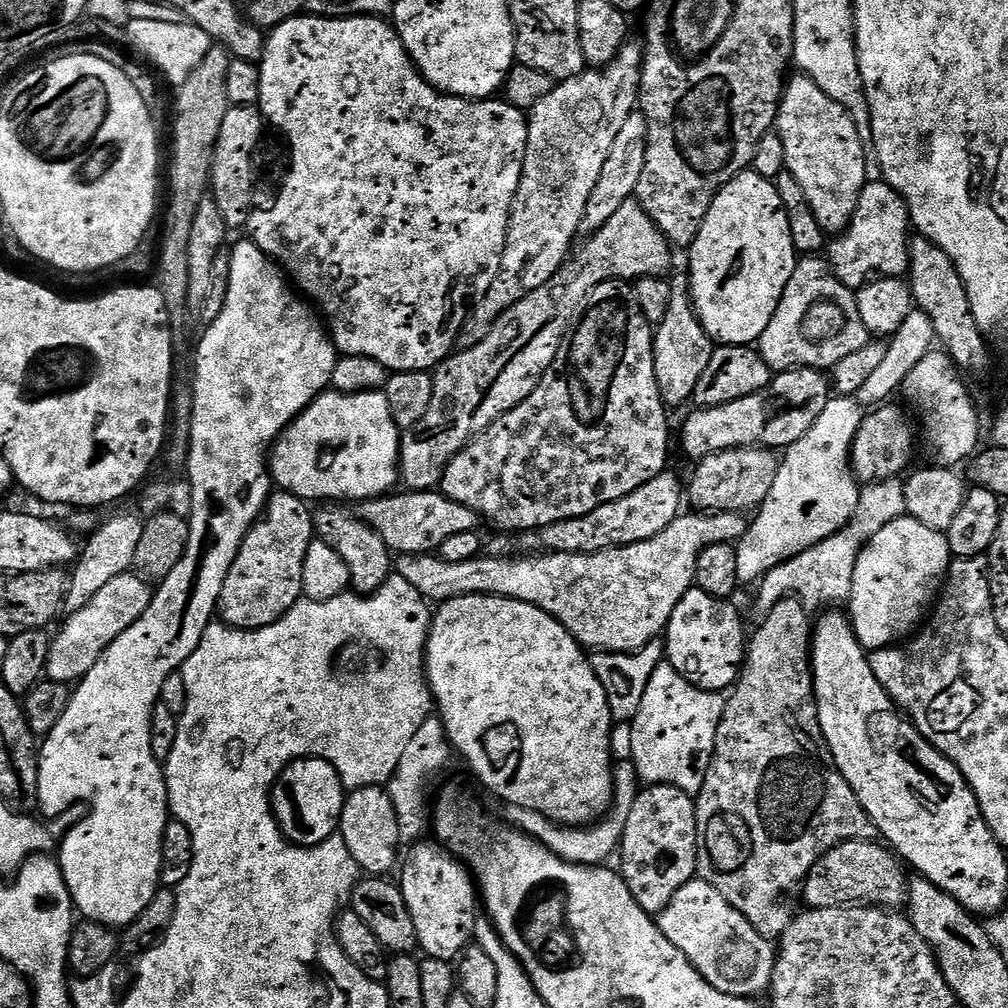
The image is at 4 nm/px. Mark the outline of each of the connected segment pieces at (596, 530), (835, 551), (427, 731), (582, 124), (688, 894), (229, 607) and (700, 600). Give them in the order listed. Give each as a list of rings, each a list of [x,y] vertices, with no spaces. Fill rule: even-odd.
[[[665,470],[654,477],[646,486],[634,490],[634,494],[626,494],[626,498],[618,498],[618,502],[610,502],[606,506],[598,506],[590,514],[582,518],[570,518],[562,522],[554,522],[550,526],[535,532],[516,534],[500,534],[495,538],[491,551],[496,554],[512,554],[516,547],[524,554],[536,554],[543,550],[553,552],[604,552],[607,548],[621,548],[627,544],[637,544],[643,540],[654,538],[654,534],[662,534],[670,522],[681,515],[680,496],[682,500],[682,484]]]
[[[903,479],[879,480],[876,484],[861,487],[858,506],[850,522],[846,522],[842,530],[818,542],[818,546],[799,552],[794,558],[782,562],[762,577],[758,584],[760,593],[756,596],[757,610],[760,614],[767,614],[770,610],[774,610],[779,600],[785,598],[795,598],[813,609],[814,607],[823,609],[825,606],[843,605],[852,595],[858,556],[862,554],[870,538],[874,538],[874,534],[878,534],[882,526],[890,526],[890,522],[905,515],[907,511]],[[823,604],[828,605],[823,606]]]
[[[432,714],[418,728],[414,737],[410,738],[401,761],[398,762],[396,771],[391,773],[389,784],[386,784],[388,797],[394,803],[395,814],[398,816],[399,840],[402,844],[408,840],[415,841],[424,828],[424,796],[422,790],[424,782],[429,774],[434,774],[442,769],[452,755],[451,744],[448,743],[448,736],[445,734],[445,726],[439,715]]]
[[[629,42],[621,48],[614,62],[607,64],[604,69],[585,70],[579,76],[559,81],[550,90],[550,94],[527,113],[526,158],[508,219],[508,241],[502,254],[502,266],[490,290],[486,290],[484,297],[468,313],[460,331],[460,348],[478,346],[478,342],[482,342],[486,334],[490,334],[494,322],[498,322],[498,318],[502,318],[502,314],[506,314],[506,310],[510,310],[514,302],[522,302],[526,294],[538,290],[538,286],[546,286],[546,282],[550,282],[550,278],[554,278],[554,274],[558,274],[558,270],[569,259],[577,243],[580,223],[586,214],[586,202],[590,194],[594,194],[594,186],[598,186],[598,177],[602,174],[602,166],[606,166],[606,158],[614,146],[614,138],[618,138],[618,130],[626,126],[626,118],[630,118],[630,114],[637,111],[643,62],[641,45]]]
[[[694,878],[674,894],[670,906],[658,913],[657,924],[678,946],[682,954],[714,986],[714,990],[722,990],[722,994],[731,996],[747,996],[760,998],[772,987],[772,975],[778,955],[773,941],[767,940],[752,923],[742,915],[710,882]]]
[[[276,490],[268,497],[260,519],[246,534],[222,586],[218,616],[228,627],[265,628],[281,620],[301,600],[302,566],[306,566],[306,550],[310,550],[314,539],[313,515],[313,509],[299,496]]]
[[[693,586],[678,606],[666,629],[666,660],[694,686],[723,693],[739,681],[746,655],[744,620],[727,599],[711,596]]]

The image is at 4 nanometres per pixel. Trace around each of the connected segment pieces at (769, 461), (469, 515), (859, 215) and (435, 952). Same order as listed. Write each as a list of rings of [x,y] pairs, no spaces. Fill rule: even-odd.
[[[731,448],[725,452],[715,452],[695,465],[692,472],[692,485],[687,485],[686,496],[692,499],[693,509],[704,514],[717,512],[751,513],[763,504],[770,486],[780,469],[780,460],[769,449]]]
[[[439,490],[431,492],[397,491],[395,494],[376,496],[372,500],[361,500],[358,515],[366,526],[370,526],[386,542],[389,552],[400,556],[427,556],[439,553],[442,542],[454,534],[475,532],[482,524],[482,517],[470,506],[462,506],[446,498]]]
[[[876,178],[865,184],[854,210],[854,218],[843,234],[827,245],[826,259],[846,287],[859,290],[873,278],[903,277],[910,267],[908,245],[910,243],[910,217],[908,204],[883,179]]]
[[[417,843],[417,848],[403,857],[398,887],[402,898],[406,898],[410,918],[414,918],[419,951],[425,957],[452,962],[473,943],[478,919],[478,890],[473,877],[457,857],[435,843],[422,843]]]

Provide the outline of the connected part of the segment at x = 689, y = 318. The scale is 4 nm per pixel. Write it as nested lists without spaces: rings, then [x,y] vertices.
[[[673,271],[670,283],[670,298],[666,314],[659,324],[655,325],[652,345],[654,346],[654,378],[658,382],[660,397],[669,409],[675,410],[692,400],[694,390],[702,379],[702,373],[705,372],[706,366],[710,366],[714,342],[706,334],[692,305],[692,291],[687,271]]]

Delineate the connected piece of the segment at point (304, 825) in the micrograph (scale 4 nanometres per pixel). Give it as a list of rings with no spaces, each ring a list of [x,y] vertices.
[[[307,756],[305,760],[295,760],[293,764],[287,764],[283,772],[277,776],[270,797],[272,814],[276,817],[276,823],[279,824],[288,843],[301,848],[313,848],[337,835],[346,795],[346,787],[344,788],[343,782],[340,781],[340,772],[341,769],[330,760],[320,760],[317,756]]]

